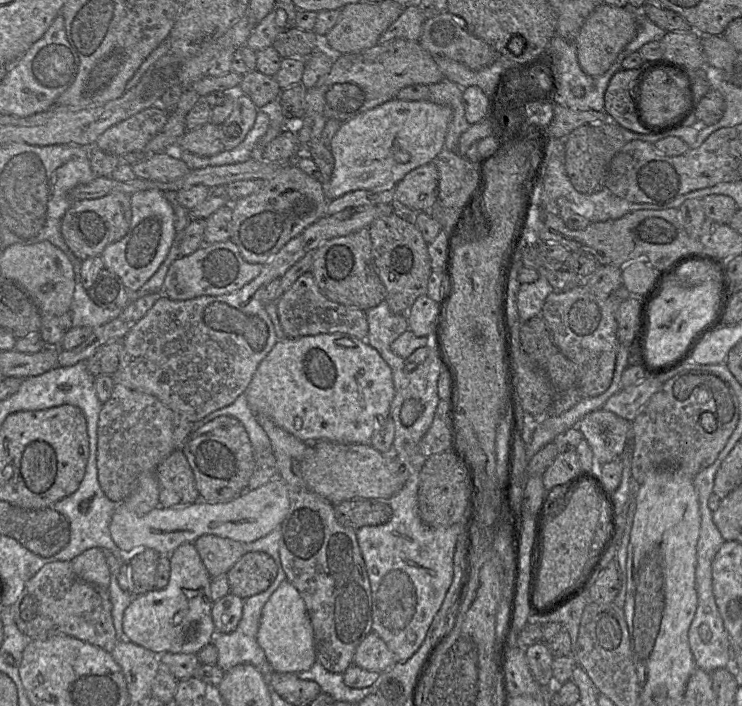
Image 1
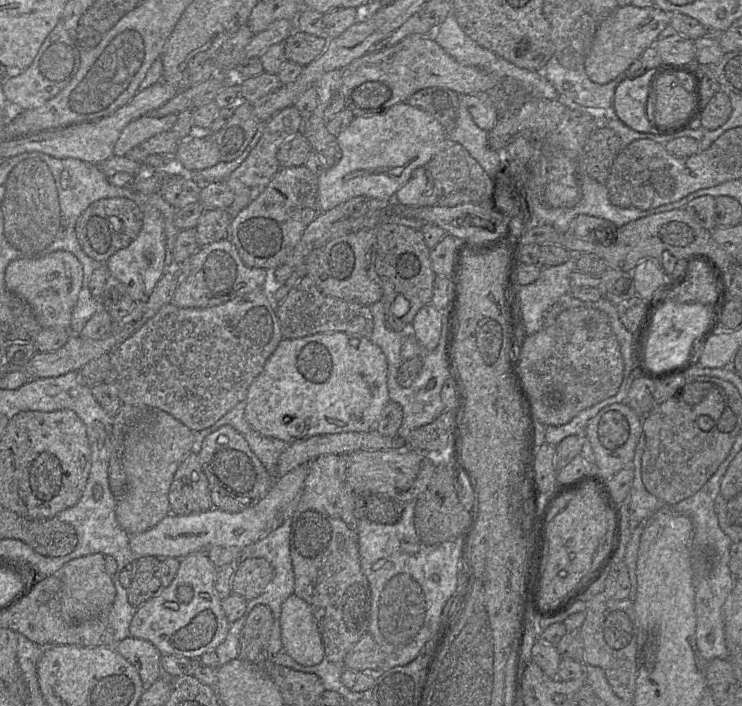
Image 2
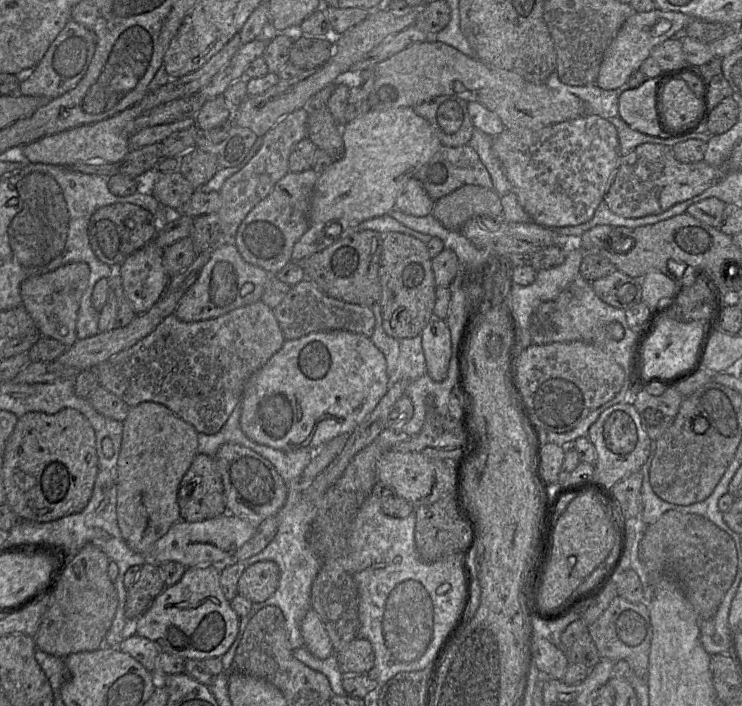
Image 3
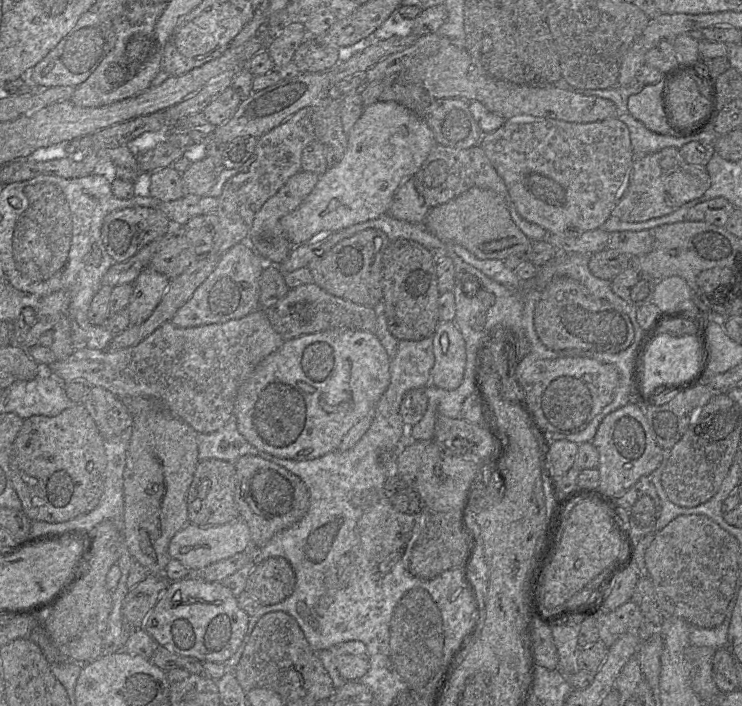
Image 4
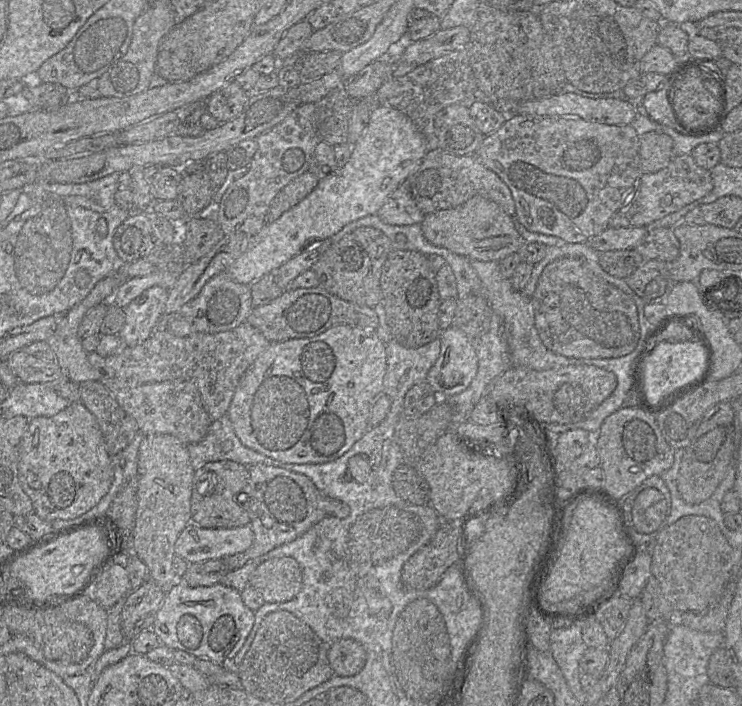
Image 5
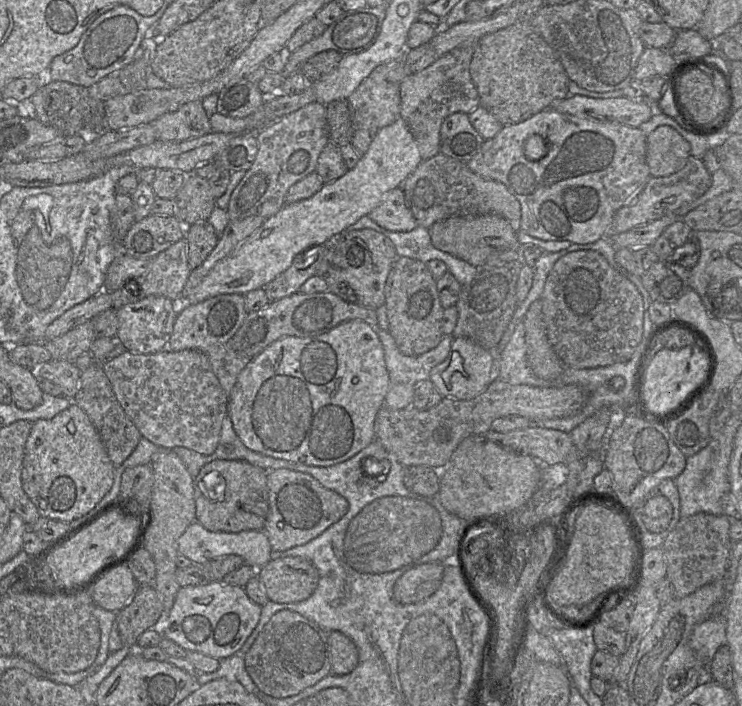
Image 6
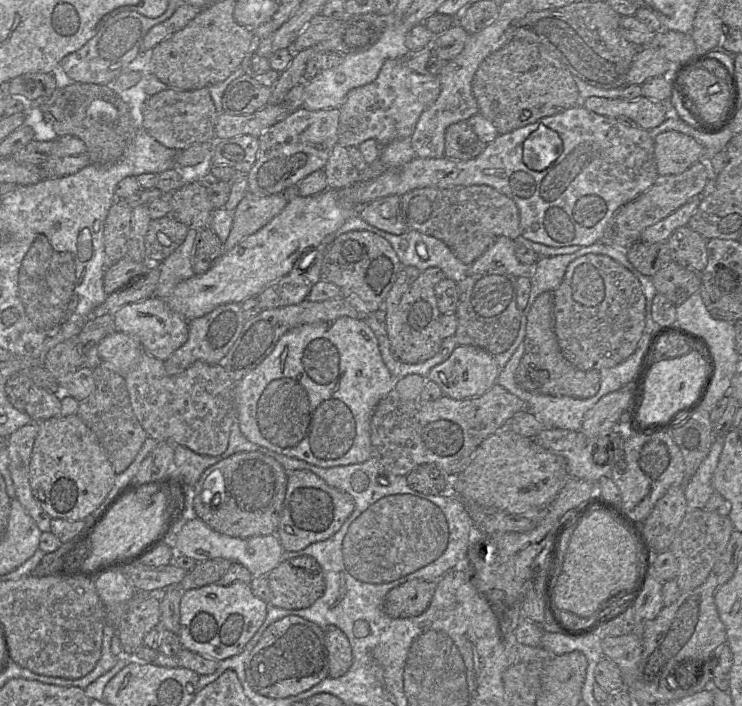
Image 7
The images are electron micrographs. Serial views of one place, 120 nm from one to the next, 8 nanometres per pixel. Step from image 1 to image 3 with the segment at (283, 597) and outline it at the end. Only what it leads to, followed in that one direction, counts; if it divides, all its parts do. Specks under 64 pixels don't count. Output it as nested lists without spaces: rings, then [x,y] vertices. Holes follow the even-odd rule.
[[[310,609],[301,622],[304,647],[318,659],[326,659],[334,654],[329,635],[319,615]]]

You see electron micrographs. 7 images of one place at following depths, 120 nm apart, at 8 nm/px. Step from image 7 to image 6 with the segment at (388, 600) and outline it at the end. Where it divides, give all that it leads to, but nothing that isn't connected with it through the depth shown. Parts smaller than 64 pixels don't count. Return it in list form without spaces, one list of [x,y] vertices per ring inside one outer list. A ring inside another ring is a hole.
[[[429,562],[405,571],[393,586],[393,598],[402,605],[420,603],[429,598],[439,588],[444,564]]]

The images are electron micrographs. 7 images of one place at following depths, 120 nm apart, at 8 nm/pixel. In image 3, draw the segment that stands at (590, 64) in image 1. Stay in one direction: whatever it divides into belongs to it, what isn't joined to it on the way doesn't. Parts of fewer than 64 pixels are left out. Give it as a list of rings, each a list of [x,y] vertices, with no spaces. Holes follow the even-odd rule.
[[[657,8],[649,12],[635,12],[624,22],[604,52],[595,85],[604,90],[613,90],[624,85],[629,77],[639,70],[644,60],[651,56],[656,46],[685,29],[693,19],[680,12],[661,11]]]

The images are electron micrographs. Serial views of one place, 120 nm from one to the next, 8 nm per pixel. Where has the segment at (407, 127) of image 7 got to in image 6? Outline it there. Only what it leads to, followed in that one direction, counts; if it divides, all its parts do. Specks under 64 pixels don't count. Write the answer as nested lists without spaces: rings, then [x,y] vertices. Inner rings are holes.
[[[366,78],[346,101],[354,131],[377,131],[400,117],[400,88],[397,83]]]

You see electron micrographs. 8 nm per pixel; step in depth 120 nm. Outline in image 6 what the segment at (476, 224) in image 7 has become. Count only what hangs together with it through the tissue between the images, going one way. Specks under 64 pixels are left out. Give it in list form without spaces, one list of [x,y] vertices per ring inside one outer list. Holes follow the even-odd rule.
[[[439,152],[423,160],[402,185],[405,204],[418,226],[429,229],[436,222],[450,217],[494,214],[506,219],[518,233],[521,225],[519,201],[500,182],[484,179],[473,173],[466,163]]]

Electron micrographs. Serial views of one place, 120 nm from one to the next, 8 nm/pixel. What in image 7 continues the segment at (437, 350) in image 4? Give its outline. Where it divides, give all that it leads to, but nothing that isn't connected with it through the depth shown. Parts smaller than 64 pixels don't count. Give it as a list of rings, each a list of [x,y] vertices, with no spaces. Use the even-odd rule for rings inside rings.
[[[458,345],[447,360],[431,369],[427,380],[435,382],[445,396],[463,400],[479,397],[489,391],[497,383],[500,370],[495,357],[487,351]]]

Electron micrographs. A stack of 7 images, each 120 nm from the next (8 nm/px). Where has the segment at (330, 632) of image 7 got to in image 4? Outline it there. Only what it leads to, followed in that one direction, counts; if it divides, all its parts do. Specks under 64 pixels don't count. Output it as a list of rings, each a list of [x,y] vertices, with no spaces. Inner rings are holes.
[[[346,641],[332,652],[336,669],[345,681],[359,680],[370,668],[368,649],[361,641]]]

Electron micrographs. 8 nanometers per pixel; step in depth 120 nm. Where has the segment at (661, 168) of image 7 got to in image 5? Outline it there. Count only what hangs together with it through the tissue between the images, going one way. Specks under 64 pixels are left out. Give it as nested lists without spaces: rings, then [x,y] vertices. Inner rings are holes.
[[[648,132],[640,136],[642,173],[655,173],[673,159],[673,140],[664,133]]]

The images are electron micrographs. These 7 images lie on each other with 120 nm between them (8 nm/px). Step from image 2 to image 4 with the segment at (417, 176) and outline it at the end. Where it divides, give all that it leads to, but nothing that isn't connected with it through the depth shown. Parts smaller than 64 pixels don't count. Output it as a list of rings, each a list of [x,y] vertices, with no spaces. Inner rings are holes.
[[[406,179],[395,192],[388,214],[400,221],[424,224],[430,209],[416,190],[414,180]]]

